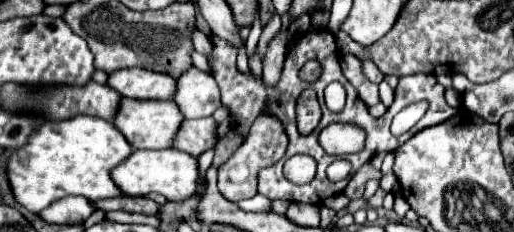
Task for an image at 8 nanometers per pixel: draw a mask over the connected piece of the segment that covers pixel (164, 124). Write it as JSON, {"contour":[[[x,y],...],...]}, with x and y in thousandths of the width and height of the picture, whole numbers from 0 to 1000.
{"contour":[[[235,427],[232,470],[220,504],[220,539],[239,573],[259,642],[321,642],[337,616],[337,573],[344,573],[356,504],[337,435],[267,435]]]}

